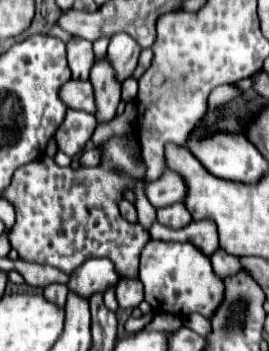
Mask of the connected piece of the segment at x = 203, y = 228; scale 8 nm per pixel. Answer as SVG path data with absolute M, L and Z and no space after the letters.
M201 219L201 221L191 221L191 225L185 225L183 229L167 229L165 225L159 225L159 221L153 221L149 227L151 239L161 239L161 241L189 241L195 247L199 247L205 255L215 253L219 247L217 241L217 227L211 219Z

